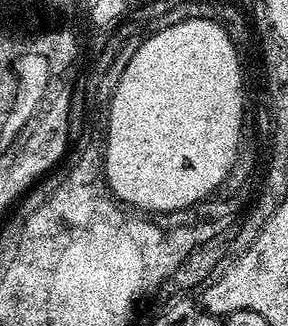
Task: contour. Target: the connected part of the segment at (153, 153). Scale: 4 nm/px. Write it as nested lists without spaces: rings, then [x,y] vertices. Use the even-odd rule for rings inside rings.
[[[188,22],[188,26],[174,24],[174,28],[150,36],[130,55],[109,108],[103,160],[108,189],[121,203],[137,206],[132,208],[140,212],[181,210],[203,203],[203,198],[211,190],[212,193],[219,191],[220,185],[233,173],[232,165],[240,149],[236,141],[236,122],[240,122],[240,77],[236,75],[232,46],[228,46],[228,38],[224,38],[216,26],[208,26],[208,22]]]

